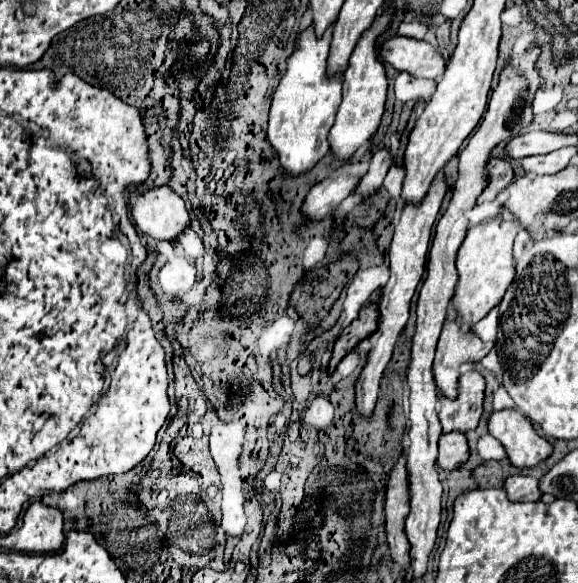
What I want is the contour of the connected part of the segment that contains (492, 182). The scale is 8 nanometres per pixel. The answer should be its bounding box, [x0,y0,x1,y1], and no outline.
[478,158,514,204]

